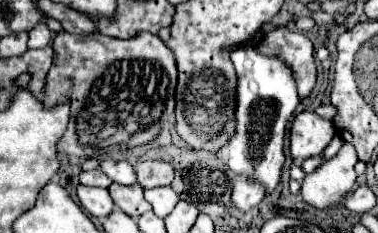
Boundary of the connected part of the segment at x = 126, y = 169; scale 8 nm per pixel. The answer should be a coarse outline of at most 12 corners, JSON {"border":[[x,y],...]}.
{"border":[[105,159],[101,171],[121,185],[135,181],[125,159]]}

